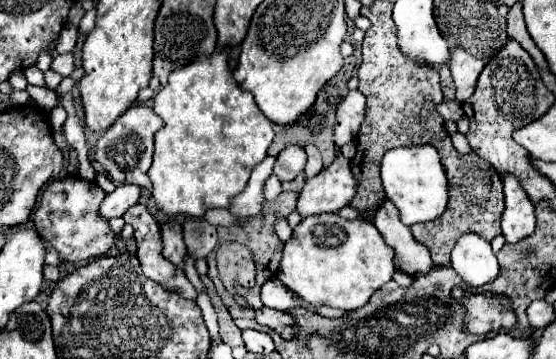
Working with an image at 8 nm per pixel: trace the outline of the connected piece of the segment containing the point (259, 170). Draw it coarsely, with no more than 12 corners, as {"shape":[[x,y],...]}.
{"shape":[[276,157],[255,165],[247,187],[231,199],[229,213],[261,211],[263,183]]}

